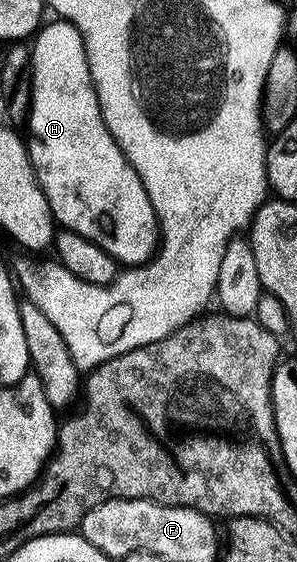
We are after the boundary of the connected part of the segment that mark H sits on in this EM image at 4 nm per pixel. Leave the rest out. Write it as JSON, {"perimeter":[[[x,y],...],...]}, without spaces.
{"perimeter":[[[63,20],[50,22],[35,35],[36,46],[31,47],[32,113],[26,123],[26,141],[36,179],[50,204],[52,215],[63,229],[86,236],[86,240],[98,244],[98,248],[125,267],[143,266],[157,257],[162,242],[160,220],[154,212],[154,204],[150,204],[150,196],[138,172],[134,172],[114,136],[106,128],[96,85],[92,83],[86,44],[78,28]]]}

